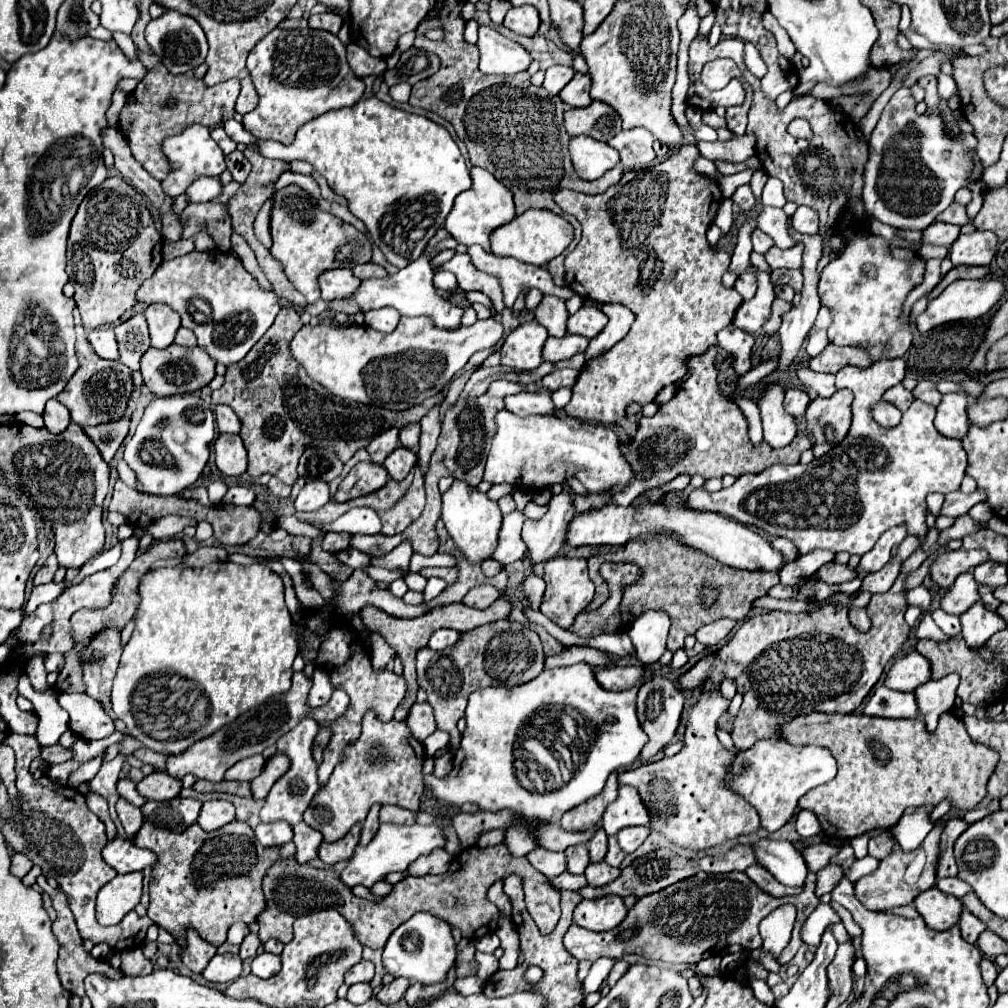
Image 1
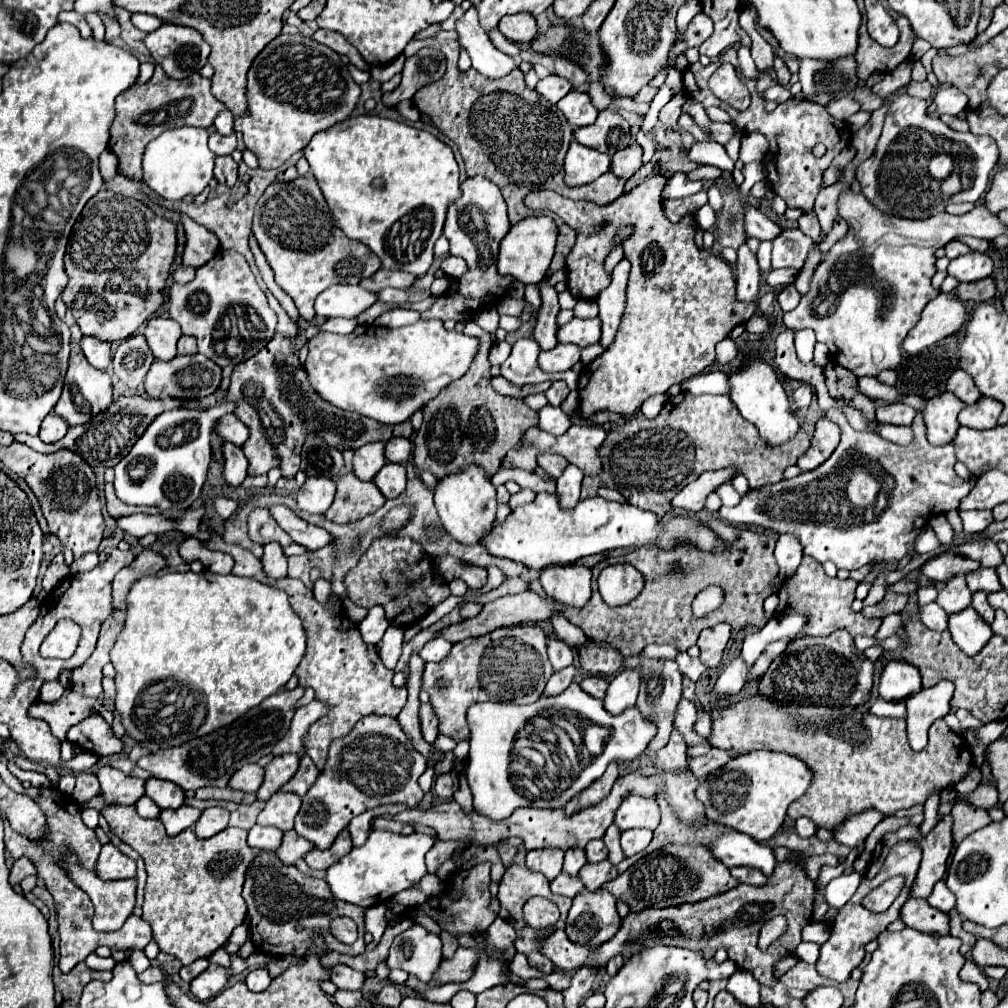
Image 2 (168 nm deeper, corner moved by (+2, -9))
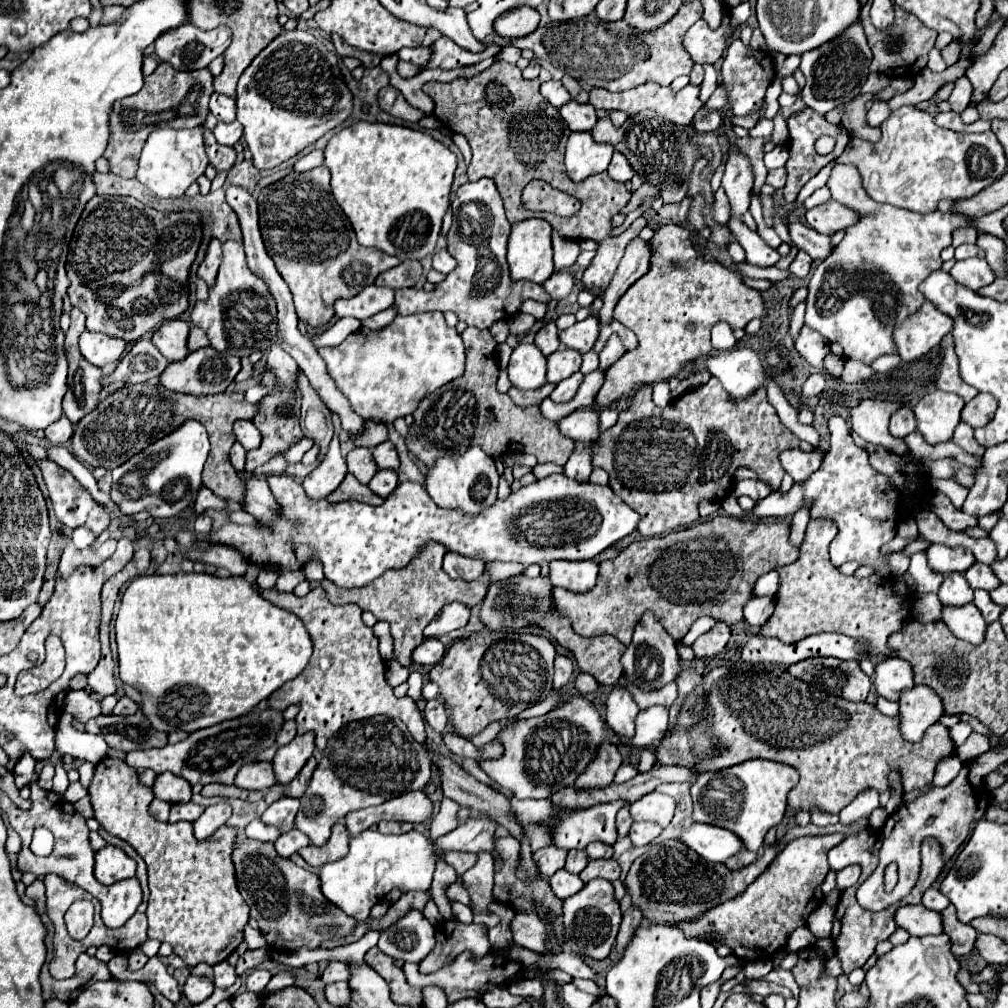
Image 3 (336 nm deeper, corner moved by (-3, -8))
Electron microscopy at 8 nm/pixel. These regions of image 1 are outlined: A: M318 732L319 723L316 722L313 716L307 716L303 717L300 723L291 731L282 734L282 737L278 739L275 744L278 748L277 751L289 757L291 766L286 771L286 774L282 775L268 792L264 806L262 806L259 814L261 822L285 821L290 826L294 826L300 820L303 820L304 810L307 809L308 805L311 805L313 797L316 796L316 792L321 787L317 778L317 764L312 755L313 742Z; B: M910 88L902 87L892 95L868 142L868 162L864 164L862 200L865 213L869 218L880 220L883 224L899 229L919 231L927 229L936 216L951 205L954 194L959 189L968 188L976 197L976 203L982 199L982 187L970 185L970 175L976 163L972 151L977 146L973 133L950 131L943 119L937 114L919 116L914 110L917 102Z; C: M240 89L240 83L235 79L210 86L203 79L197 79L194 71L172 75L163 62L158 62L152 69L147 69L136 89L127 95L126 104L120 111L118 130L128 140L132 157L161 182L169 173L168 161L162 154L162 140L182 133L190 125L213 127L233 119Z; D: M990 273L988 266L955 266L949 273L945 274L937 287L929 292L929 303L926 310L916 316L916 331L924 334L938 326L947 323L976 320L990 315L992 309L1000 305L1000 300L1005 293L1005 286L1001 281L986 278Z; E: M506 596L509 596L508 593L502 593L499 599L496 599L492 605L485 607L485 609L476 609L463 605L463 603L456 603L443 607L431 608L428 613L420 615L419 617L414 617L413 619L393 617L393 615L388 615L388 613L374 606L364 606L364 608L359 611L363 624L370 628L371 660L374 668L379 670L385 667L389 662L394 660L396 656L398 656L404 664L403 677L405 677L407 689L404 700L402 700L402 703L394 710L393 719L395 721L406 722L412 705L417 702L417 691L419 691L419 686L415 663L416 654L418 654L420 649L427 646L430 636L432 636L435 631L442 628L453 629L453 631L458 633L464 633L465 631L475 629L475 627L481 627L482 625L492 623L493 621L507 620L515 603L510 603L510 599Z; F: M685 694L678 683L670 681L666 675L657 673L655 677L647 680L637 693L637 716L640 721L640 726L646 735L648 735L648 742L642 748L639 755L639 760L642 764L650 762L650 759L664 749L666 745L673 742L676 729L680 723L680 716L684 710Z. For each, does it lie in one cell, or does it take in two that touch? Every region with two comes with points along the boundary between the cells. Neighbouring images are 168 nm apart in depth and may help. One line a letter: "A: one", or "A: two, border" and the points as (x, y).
A: one
B: one
C: one
D: two, border (985, 278), (960, 278), (954, 280), (929, 300)
E: two, border (371, 633), (380, 633), (395, 651), (396, 655)
F: one

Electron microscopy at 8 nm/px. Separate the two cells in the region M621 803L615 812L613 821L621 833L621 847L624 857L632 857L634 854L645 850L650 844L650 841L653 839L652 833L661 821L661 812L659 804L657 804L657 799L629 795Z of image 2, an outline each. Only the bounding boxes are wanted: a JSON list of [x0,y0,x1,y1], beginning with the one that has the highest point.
[[614,795,661,833],[621,828,653,857]]

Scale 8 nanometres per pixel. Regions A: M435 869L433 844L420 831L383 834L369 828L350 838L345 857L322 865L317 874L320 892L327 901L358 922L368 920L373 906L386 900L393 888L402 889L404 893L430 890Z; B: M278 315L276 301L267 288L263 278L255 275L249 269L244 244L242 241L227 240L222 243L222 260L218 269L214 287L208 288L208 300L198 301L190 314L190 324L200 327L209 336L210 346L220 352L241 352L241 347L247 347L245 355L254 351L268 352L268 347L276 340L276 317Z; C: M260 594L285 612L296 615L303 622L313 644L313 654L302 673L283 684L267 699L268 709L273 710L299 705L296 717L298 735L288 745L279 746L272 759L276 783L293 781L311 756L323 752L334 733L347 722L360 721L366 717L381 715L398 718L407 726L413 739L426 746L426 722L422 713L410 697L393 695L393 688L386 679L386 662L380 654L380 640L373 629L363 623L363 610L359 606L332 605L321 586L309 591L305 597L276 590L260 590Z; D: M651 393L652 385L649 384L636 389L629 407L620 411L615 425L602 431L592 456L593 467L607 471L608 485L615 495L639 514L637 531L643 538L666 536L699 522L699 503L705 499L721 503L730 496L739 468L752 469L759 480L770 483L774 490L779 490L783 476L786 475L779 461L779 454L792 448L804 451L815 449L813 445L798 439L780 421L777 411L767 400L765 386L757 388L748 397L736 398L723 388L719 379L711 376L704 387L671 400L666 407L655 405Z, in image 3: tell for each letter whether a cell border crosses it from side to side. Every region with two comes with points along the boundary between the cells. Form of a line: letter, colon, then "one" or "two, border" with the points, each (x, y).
A: one
B: one
C: two, border (298, 734), (312, 730), (315, 736), (316, 752)
D: one

